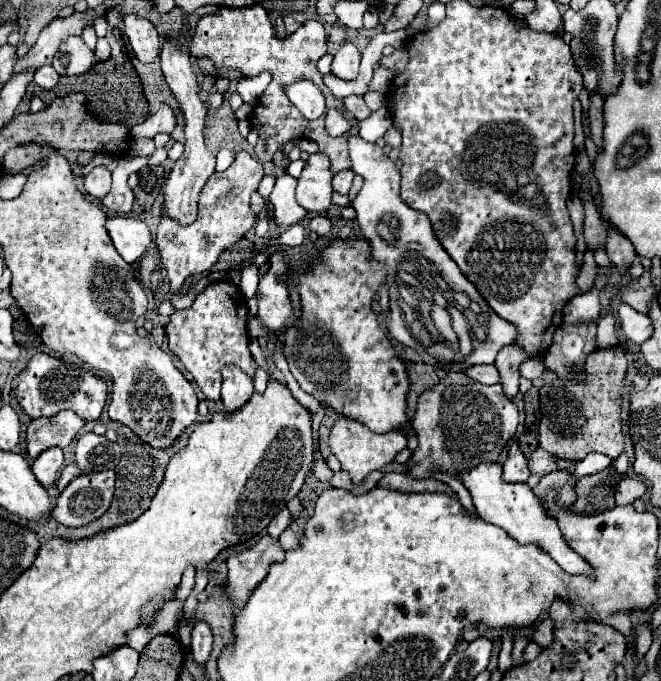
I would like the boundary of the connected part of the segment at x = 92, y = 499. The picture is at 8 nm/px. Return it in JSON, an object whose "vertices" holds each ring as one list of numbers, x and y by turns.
{"vertices":[[115,471,81,473,57,497,53,519,67,527,81,527,101,517,113,499]]}

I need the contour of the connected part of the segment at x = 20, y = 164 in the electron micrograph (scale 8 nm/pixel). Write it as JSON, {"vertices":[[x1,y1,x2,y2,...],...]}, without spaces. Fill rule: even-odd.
{"vertices":[[27,143,27,145,19,145,13,147,11,151,5,153,5,157,1,159,1,167,9,169,11,173,21,173,23,169,35,165,41,159,41,149,35,143]]}

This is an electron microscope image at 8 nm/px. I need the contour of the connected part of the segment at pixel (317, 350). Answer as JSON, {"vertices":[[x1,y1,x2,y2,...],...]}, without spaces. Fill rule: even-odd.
{"vertices":[[335,239,313,265,309,275,299,279,299,295,303,313,293,327,285,331,283,353,289,361,289,369,297,379,299,387,313,395,317,401,331,405,339,415,357,419,365,423,373,433,387,433,391,429,403,429,405,415,405,393,409,379,401,359,395,355,389,337,381,331,377,317,371,309,371,299,377,293,377,287,385,281,385,267,375,259,369,261,369,245,363,239,343,241]]}

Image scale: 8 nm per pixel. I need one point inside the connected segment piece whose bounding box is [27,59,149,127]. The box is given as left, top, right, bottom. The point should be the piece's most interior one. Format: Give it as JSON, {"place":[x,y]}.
{"place":[112,93]}

